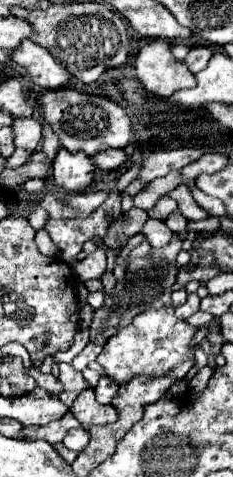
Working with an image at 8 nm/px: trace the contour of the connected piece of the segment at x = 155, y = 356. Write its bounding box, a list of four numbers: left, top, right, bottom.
[97,290,197,384]

